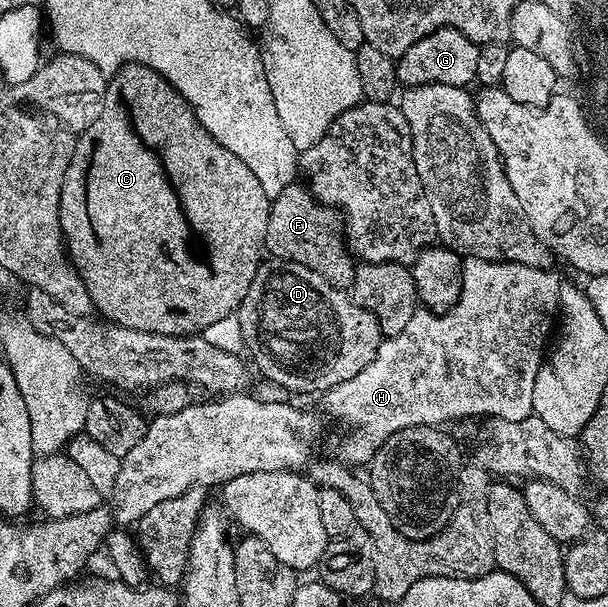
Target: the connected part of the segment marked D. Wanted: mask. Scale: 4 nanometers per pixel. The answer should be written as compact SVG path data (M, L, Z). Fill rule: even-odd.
M279 259L265 260L254 275L254 283L250 283L250 291L246 291L246 299L242 299L238 310L238 318L240 317L240 337L244 340L244 345L248 348L248 353L252 356L251 364L260 368L260 373L264 377L269 377L276 385L281 385L284 389L293 389L296 393L316 393L322 395L327 389L332 389L338 383L342 383L346 379L354 379L354 375L358 375L358 371L362 371L362 367L366 367L366 363L370 363L370 359L374 359L374 355L378 351L382 334L378 327L378 319L374 319L374 315L370 315L370 311L366 311L361 305L356 304L351 296L345 290L334 287L330 283L326 283L326 279L322 279L322 275L318 275L314 271L310 271L310 267L302 267L293 261L282 261Z

